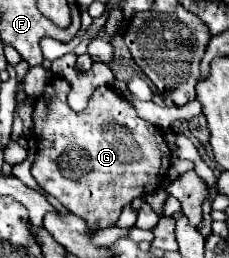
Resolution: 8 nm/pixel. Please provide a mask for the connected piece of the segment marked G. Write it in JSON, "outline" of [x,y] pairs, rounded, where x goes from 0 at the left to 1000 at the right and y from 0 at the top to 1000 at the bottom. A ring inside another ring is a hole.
{"outline":[[[231,298],[188,368],[153,391],[144,469],[162,539],[162,609],[135,640],[135,678],[153,702],[231,764],[249,764],[284,810],[345,833],[397,895],[493,880],[528,833],[528,810],[572,787],[581,764],[642,764],[721,694],[721,663],[747,640],[747,585],[703,523],[703,508],[651,469],[616,461],[572,399],[555,399],[485,337],[424,337],[389,384],[380,422],[319,430],[293,399],[310,329],[293,306]]]}

